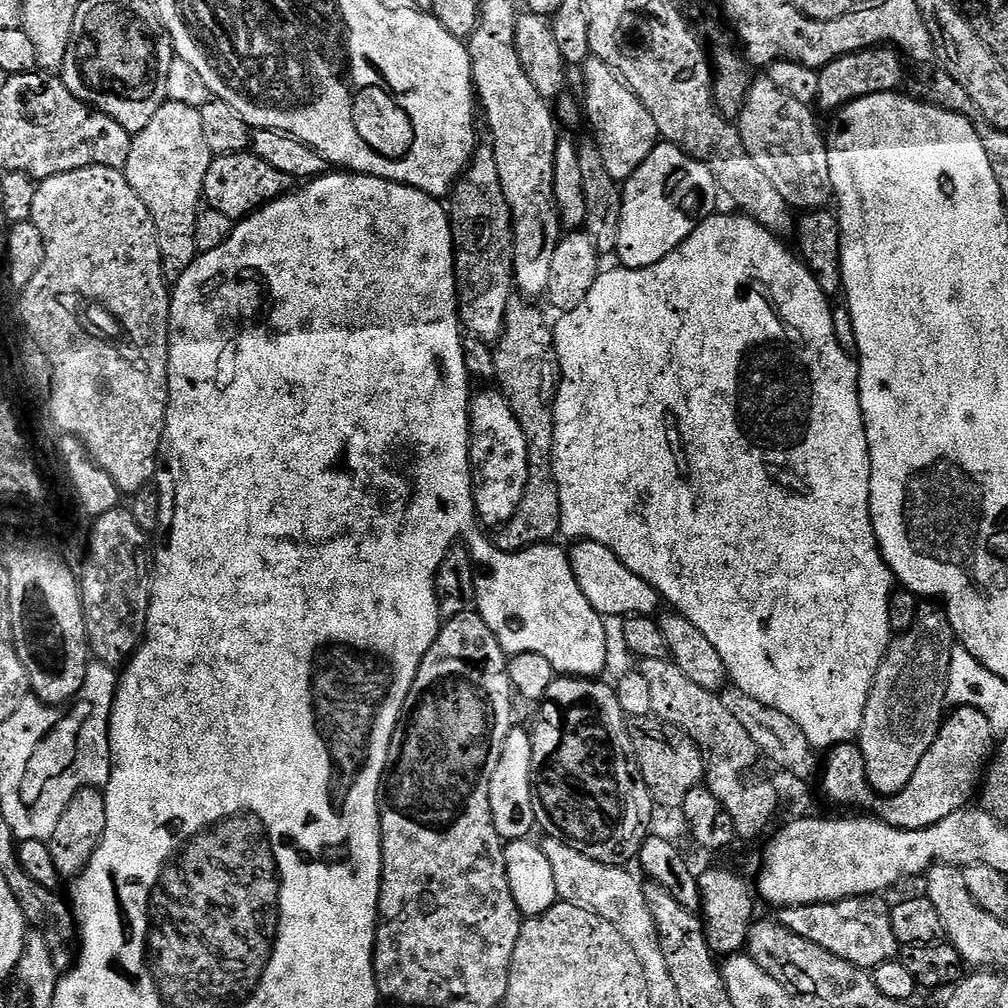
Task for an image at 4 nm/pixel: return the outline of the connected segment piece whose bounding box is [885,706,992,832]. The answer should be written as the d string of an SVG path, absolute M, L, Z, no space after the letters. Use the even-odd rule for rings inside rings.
M964 706L961 709L960 713L941 723L930 750L918 762L910 782L887 801L889 809L885 817L893 828L912 832L929 828L947 815L961 811L970 796L975 795L992 748L992 736L983 724L983 713L977 707Z

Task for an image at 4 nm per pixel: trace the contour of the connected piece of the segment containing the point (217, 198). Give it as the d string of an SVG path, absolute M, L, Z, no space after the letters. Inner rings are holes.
M247 151L235 152L233 156L218 156L211 162L213 164L202 172L202 200L227 220L239 222L245 216L259 212L269 200L276 200L289 191L290 178L286 174L263 164Z

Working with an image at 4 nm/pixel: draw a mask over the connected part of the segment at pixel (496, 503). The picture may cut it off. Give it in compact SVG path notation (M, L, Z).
M484 392L481 396L473 395L468 405L468 463L470 465L470 475L472 477L472 502L474 505L474 515L485 529L492 528L491 530L499 529L503 524L508 521L518 510L520 499L524 496L524 487L528 484L528 443L526 436L522 430L519 422L516 420L516 415L512 413L512 408L508 405L507 400L501 398L499 395L491 396L490 393Z

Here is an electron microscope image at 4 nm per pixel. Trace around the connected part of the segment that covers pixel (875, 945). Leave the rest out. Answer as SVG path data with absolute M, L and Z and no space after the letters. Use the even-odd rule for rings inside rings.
M868 898L842 900L838 904L811 904L797 908L782 908L778 912L778 923L786 930L798 934L806 942L820 946L822 950L845 960L858 970L871 970L883 964L897 947L888 922L889 909L880 904L872 904Z

